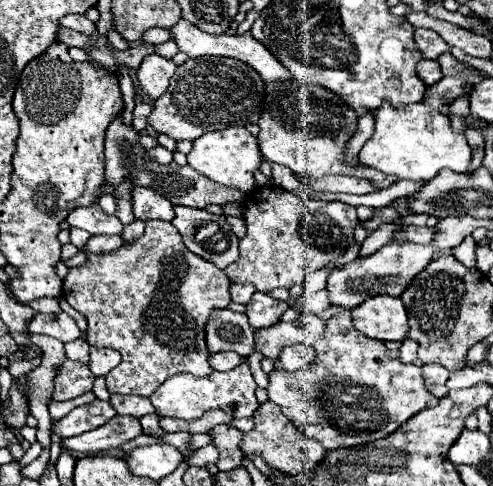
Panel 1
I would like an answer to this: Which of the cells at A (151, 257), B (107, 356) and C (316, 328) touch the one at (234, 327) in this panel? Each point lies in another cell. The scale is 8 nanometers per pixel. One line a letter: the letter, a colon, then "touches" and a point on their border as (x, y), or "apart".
A: touches (205, 328)
B: apart
C: touches (254, 340)

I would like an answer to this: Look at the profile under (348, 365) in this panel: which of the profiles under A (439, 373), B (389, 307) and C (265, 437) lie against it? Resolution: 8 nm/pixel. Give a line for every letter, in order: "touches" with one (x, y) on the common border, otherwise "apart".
A: touches (423, 377)
B: touches (361, 331)
C: touches (295, 425)

